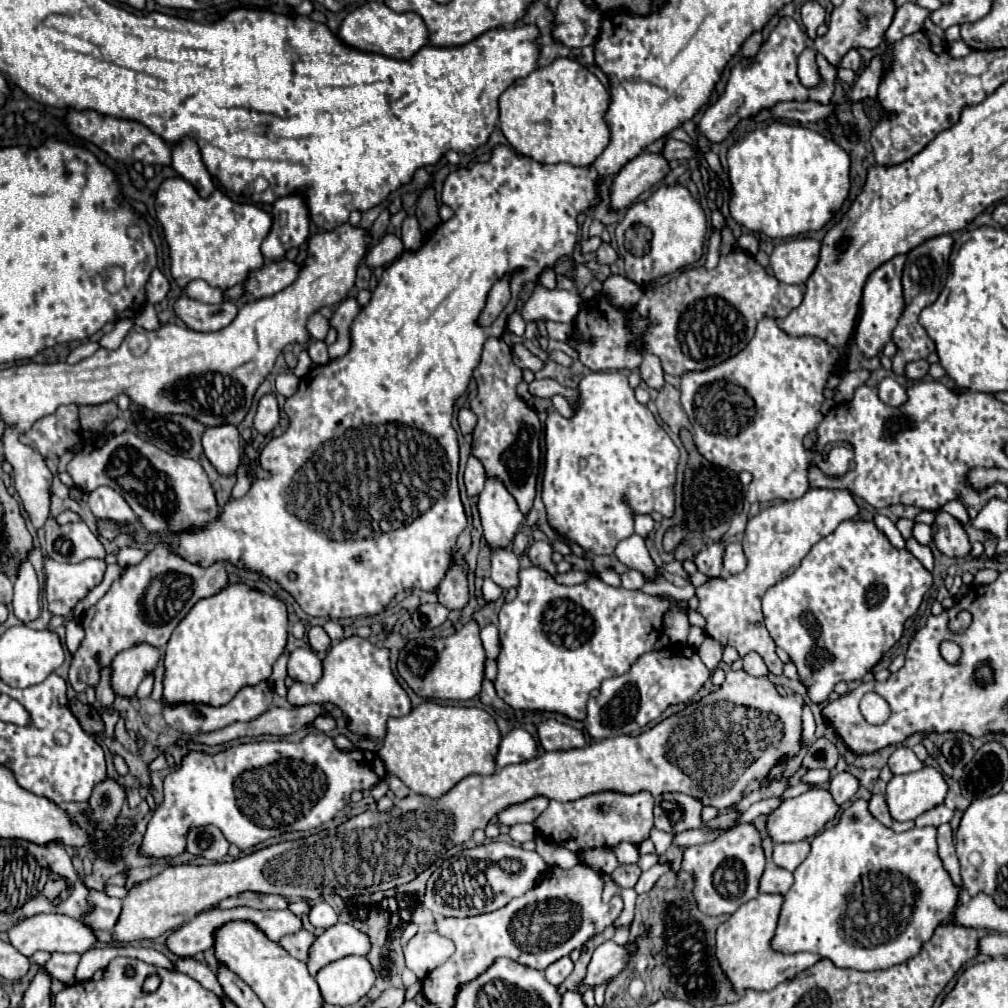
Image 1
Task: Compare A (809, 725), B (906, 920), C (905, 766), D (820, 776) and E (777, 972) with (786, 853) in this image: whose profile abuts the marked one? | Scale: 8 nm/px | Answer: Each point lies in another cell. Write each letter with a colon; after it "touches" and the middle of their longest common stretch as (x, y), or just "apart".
A: apart
B: touches (805, 858)
C: apart
D: apart
E: apart

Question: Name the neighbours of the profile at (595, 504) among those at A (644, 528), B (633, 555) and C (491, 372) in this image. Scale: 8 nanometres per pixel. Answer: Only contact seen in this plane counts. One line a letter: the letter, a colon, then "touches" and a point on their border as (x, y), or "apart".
A: touches (633, 518)
B: touches (621, 540)
C: touches (542, 448)

